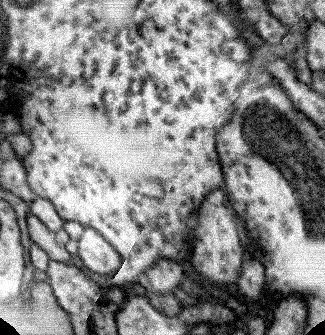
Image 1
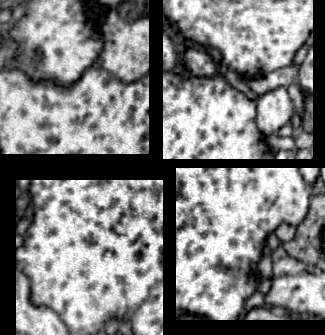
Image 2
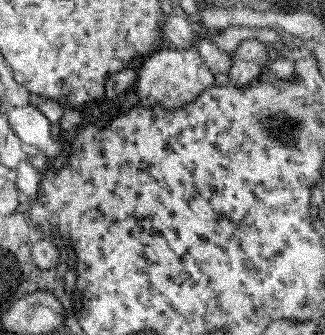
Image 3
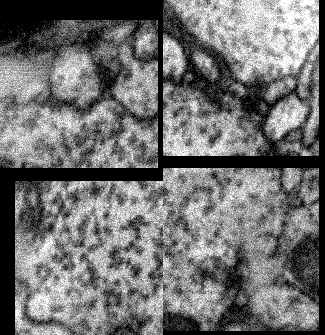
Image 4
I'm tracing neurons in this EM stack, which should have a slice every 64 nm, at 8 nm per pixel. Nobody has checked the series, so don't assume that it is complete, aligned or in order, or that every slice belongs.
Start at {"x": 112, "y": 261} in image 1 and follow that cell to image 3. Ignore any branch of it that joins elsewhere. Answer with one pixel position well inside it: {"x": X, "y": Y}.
{"x": 33, "y": 128}

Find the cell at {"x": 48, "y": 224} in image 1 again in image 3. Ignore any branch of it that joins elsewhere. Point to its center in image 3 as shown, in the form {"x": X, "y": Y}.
{"x": 28, "y": 179}

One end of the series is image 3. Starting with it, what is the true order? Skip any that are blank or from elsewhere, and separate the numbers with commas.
3, 4, 2, 1

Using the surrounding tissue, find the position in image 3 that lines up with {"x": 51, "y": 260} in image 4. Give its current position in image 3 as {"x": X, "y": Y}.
{"x": 290, "y": 250}

